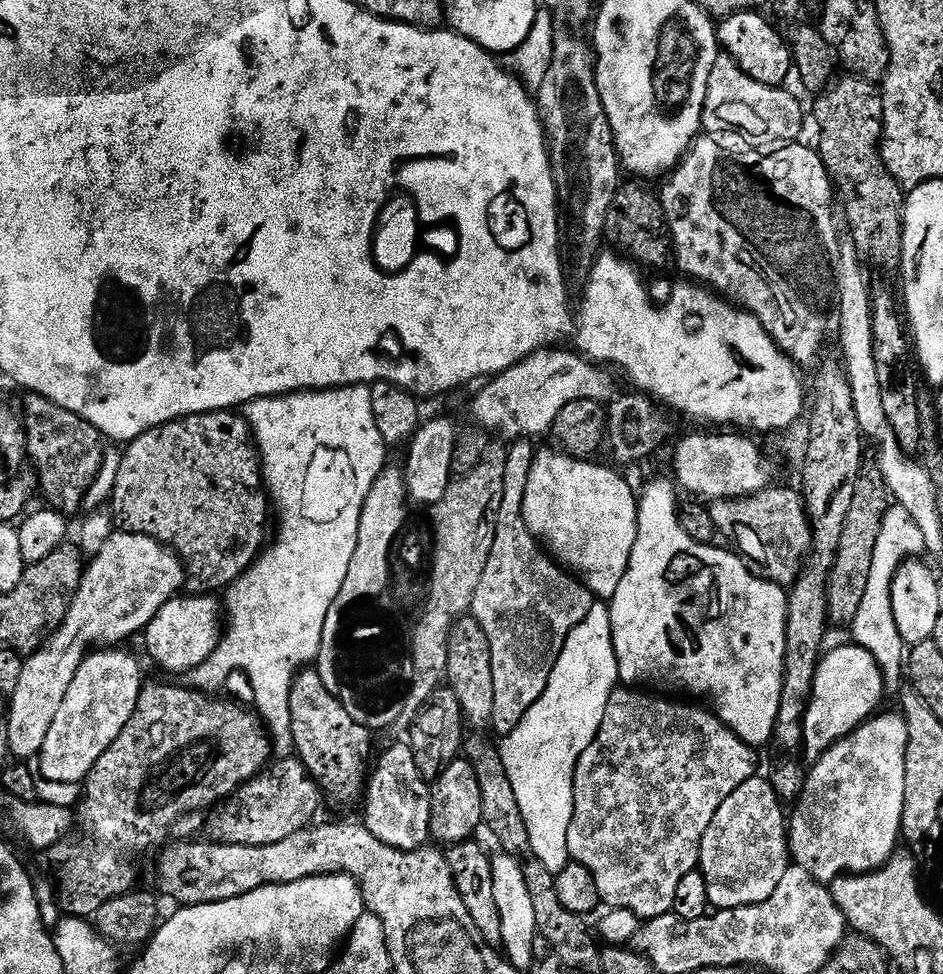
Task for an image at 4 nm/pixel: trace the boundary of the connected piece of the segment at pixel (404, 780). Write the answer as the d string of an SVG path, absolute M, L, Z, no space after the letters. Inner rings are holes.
M411 743L392 744L375 761L376 785L371 785L366 801L365 828L370 830L379 841L388 846L412 852L423 848L431 839L432 826L432 788L426 783L418 770L418 762L414 762Z

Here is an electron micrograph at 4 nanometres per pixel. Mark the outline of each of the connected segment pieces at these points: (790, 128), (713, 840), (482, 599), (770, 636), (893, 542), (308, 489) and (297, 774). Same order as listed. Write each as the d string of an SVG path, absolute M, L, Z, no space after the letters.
M717 55L706 90L703 127L709 133L719 133L721 130L740 133L749 141L766 140L776 144L786 136L787 141L799 141L800 131L804 128L804 112L799 102L784 90L783 87L763 84L750 78L731 56Z
M751 776L722 802L701 844L698 868L705 876L713 909L741 908L766 902L766 898L778 890L790 866L786 808L771 783L762 776Z
M521 438L508 448L494 550L490 550L490 562L474 594L471 611L490 642L494 676L492 728L500 731L501 737L510 735L526 710L542 698L566 638L590 614L594 603L592 591L545 551L524 521L526 482L537 454L532 444L531 439Z
M662 501L637 507L638 530L634 550L630 554L630 562L622 582L618 582L618 590L612 595L608 613L612 619L612 641L616 651L616 661L620 671L619 683L624 686L644 686L640 684L657 684L660 688L669 688L672 692L685 692L688 696L697 696L697 701L711 706L716 717L732 731L742 742L759 746L773 739L776 731L782 686L784 685L784 659L786 658L786 624L788 622L788 592L777 584L764 580L735 551L727 547L716 548L713 543L699 544L680 527L679 511L667 508Z
M894 504L889 507L883 519L881 533L877 545L874 546L873 565L870 566L869 584L866 586L865 597L858 606L854 620L850 625L853 643L867 650L879 662L884 672L885 689L892 694L899 693L904 684L906 668L906 643L896 626L891 590L893 580L901 565L926 552L924 536L917 524L909 518L906 510Z
M363 384L258 398L246 406L246 419L260 449L262 475L275 515L276 512L280 515L280 529L274 532L276 544L269 543L256 563L227 588L226 631L214 654L191 673L190 684L193 689L216 694L235 672L245 672L256 695L255 711L264 721L275 747L291 749L291 688L301 671L320 655L330 606L334 606L342 582L346 582L358 546L362 510L377 478L389 463L390 448L376 425L372 389Z
M291 759L282 761L273 776L262 774L249 781L239 793L240 804L228 802L216 810L221 812L211 813L212 832L216 835L213 837L219 843L270 846L274 842L282 842L282 838L290 838L290 834L298 834L298 830L309 827L317 819L315 816L320 812L322 789L301 760Z

